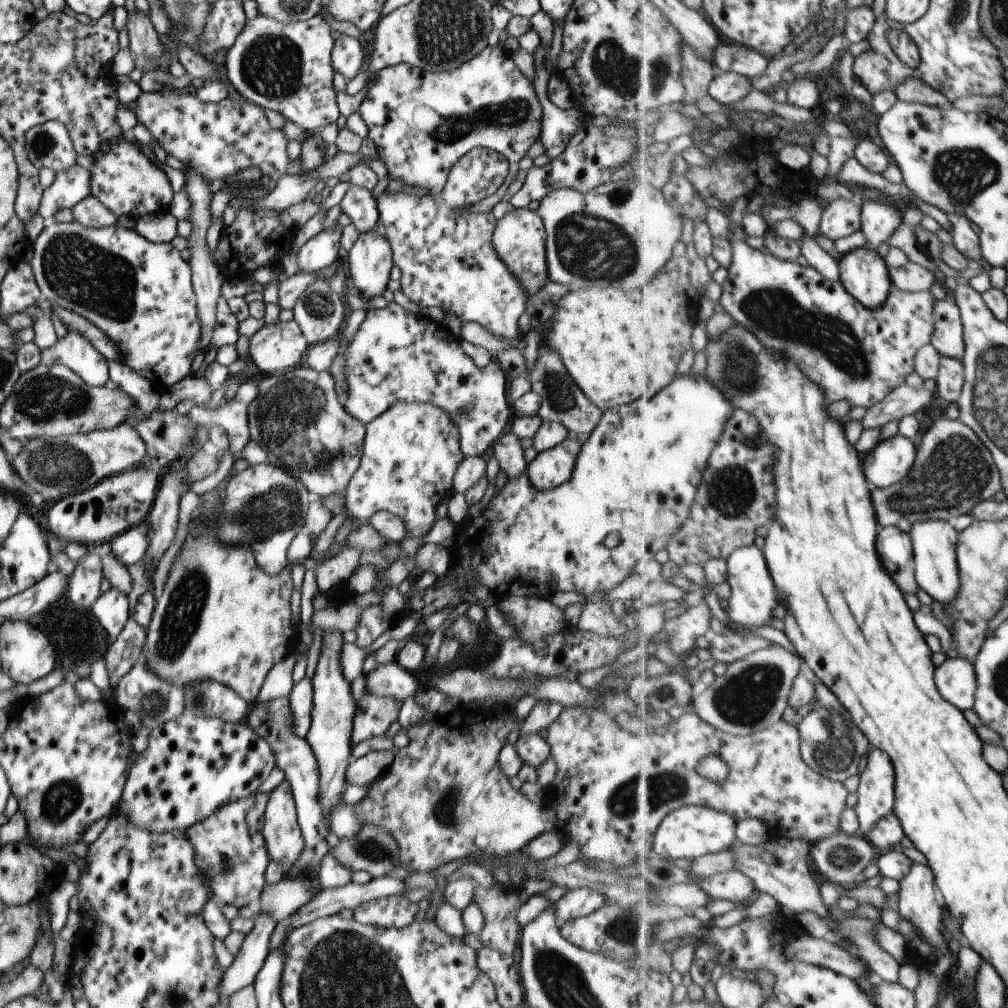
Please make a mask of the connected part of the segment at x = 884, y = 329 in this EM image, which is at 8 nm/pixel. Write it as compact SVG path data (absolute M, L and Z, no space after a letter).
M729 216L726 217L733 234L729 244L733 248L734 260L728 280L721 285L719 304L735 322L758 337L769 351L799 360L803 372L827 388L827 400L831 400L831 404L843 400L851 407L869 409L886 400L892 391L905 383L907 376L915 371L918 353L932 343L938 302L933 292L906 292L893 286L885 305L875 309L865 307L847 292L840 280L827 280L815 268L803 268L795 261L783 261L768 252L751 248L744 230L733 225Z

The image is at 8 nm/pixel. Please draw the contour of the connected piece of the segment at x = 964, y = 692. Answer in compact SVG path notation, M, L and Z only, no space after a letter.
M963 657L947 658L939 665L935 680L951 704L963 708L963 712L973 710L978 694L978 676L972 661Z

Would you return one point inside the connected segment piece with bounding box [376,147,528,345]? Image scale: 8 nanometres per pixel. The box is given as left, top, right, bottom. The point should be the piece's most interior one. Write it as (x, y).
(442, 248)

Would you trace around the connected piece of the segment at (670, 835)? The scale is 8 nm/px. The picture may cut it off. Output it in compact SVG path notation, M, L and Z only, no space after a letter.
M687 805L667 815L654 836L654 852L671 860L694 860L708 854L727 851L737 841L737 821L729 813L710 806Z

